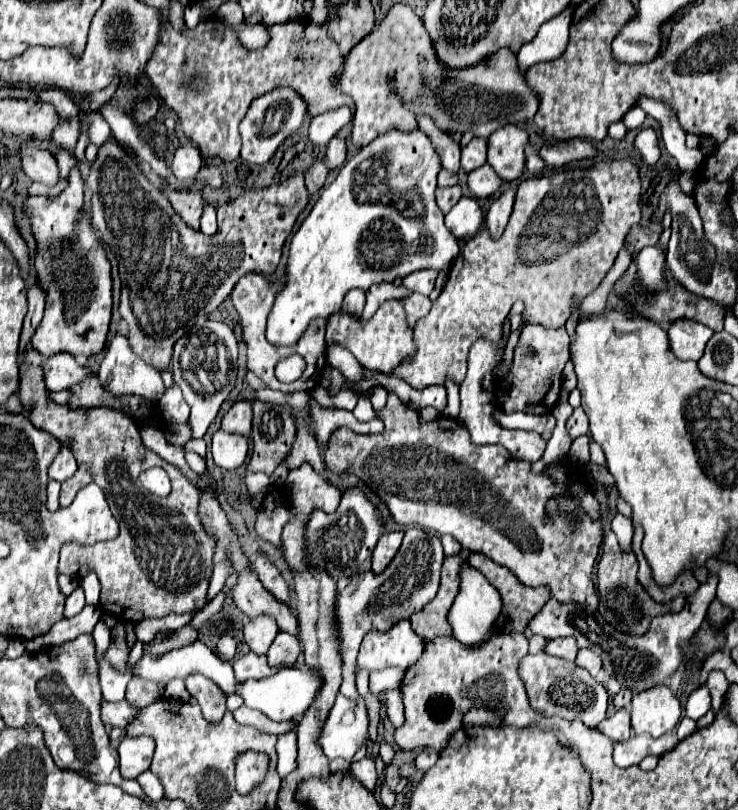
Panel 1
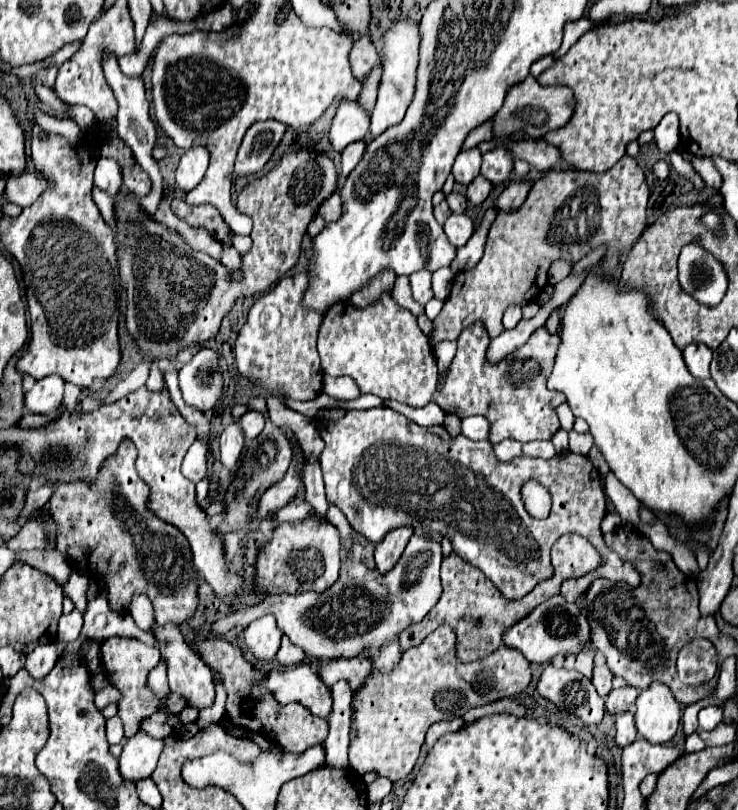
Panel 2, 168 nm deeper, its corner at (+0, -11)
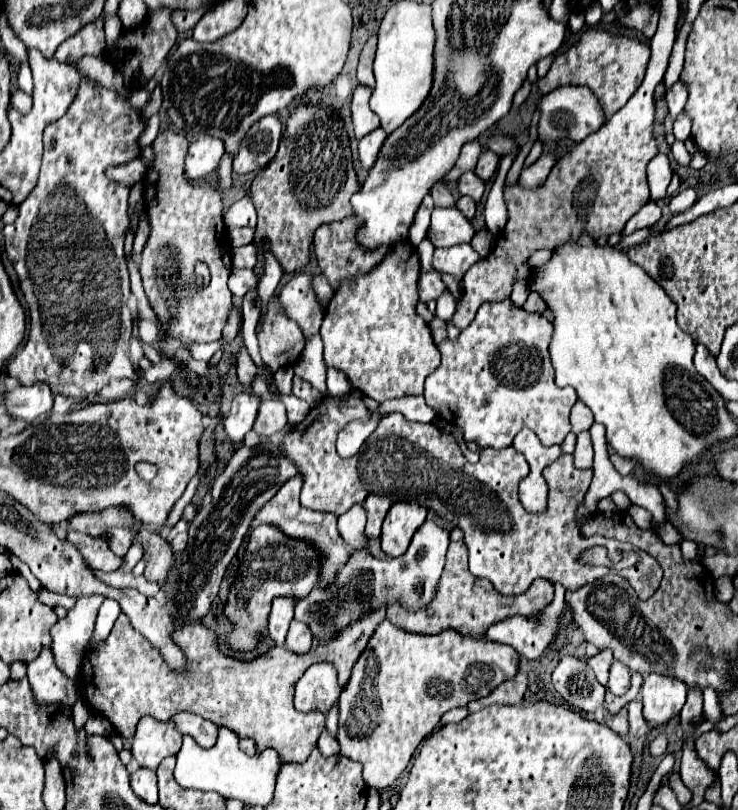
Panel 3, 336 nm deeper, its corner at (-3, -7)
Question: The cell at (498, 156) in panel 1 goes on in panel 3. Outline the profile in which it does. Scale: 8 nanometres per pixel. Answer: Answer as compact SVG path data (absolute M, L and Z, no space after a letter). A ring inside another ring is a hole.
M487 149L487 151L481 153L481 159L479 159L479 163L477 163L475 173L477 173L483 181L489 181L489 179L497 173L497 167L499 167L499 155L497 155L495 151Z

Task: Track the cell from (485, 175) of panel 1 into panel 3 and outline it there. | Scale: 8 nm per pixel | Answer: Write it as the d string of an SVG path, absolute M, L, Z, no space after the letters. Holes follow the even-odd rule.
M463 173L463 177L459 179L459 191L461 195L469 195L473 197L475 201L479 201L483 197L483 191L485 191L485 183L483 179L479 179L475 173Z

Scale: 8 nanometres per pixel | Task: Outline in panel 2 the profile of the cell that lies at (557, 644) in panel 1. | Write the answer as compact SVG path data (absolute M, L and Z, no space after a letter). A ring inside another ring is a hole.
M594 651L578 653L578 655L568 655L566 661L564 661L564 667L580 671L582 675L586 675L590 679L592 677L592 667L594 667Z

